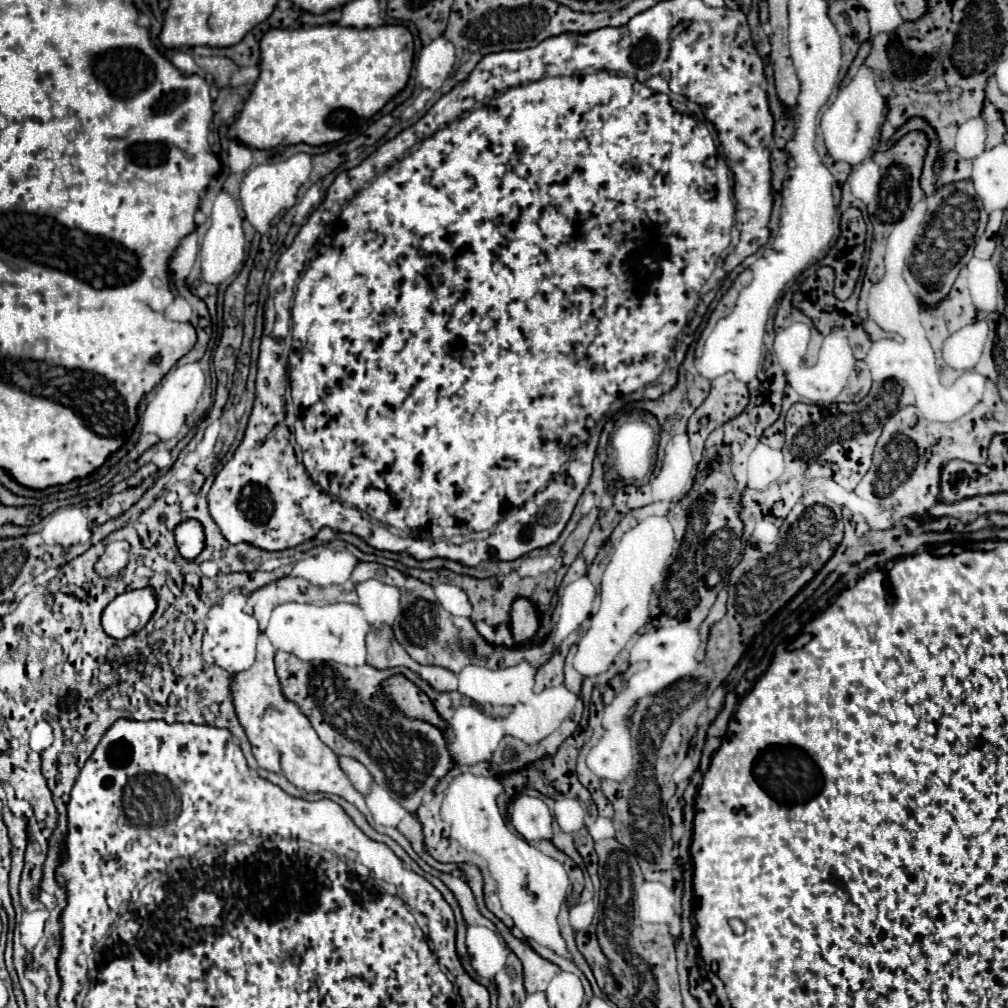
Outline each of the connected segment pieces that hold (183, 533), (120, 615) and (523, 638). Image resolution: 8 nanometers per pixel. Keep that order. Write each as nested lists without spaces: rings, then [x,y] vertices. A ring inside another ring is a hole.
[[[188,520],[176,526],[174,536],[176,536],[178,548],[196,548],[196,556],[204,548],[204,532],[196,520]]]
[[[150,588],[116,596],[102,612],[102,628],[112,638],[128,638],[142,630],[156,610],[156,594]]]
[[[516,600],[510,616],[510,630],[516,646],[528,644],[540,628],[538,612],[530,600]]]

